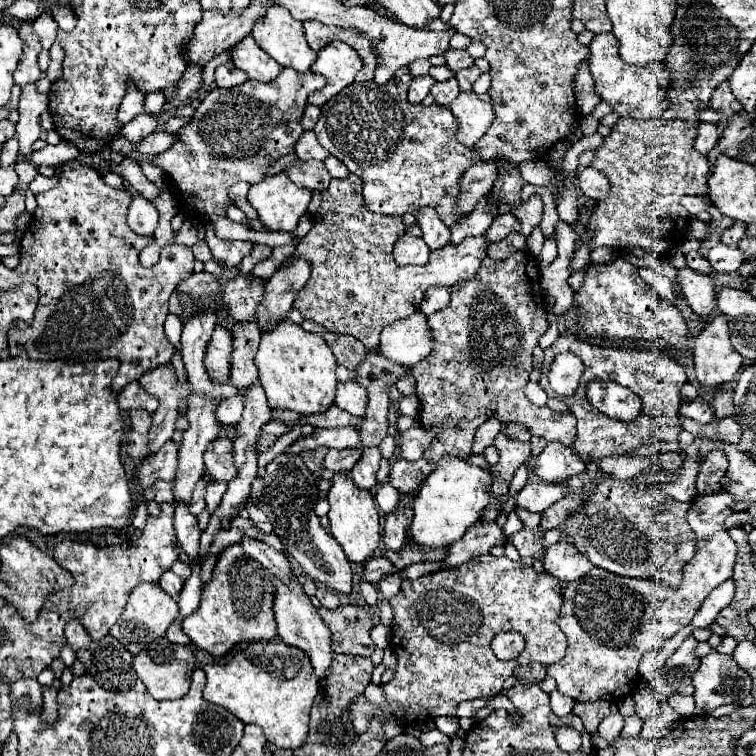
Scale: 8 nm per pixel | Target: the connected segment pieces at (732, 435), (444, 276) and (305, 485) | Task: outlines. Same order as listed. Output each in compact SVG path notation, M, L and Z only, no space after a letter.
M731 416L731 418L725 418L725 420L715 420L715 422L709 422L709 424L699 424L691 418L681 418L681 428L699 436L699 438L717 438L717 440L723 440L723 442L739 442L741 440L741 424Z
M349 174L343 180L331 180L329 188L321 192L323 202L321 202L317 214L313 216L313 228L295 248L295 256L303 256L303 258L311 260L313 270L311 270L309 282L297 294L293 306L301 310L303 318L315 320L331 332L355 336L367 350L377 350L381 330L387 324L391 324L393 320L407 318L407 316L415 314L423 296L425 296L425 290L431 284L441 284L441 286L451 288L459 282L473 280L477 276L481 260L487 258L489 242L485 236L471 236L457 246L445 246L445 248L435 250L429 264L425 264L425 266L399 266L399 264L395 264L391 252L393 252L393 244L405 234L405 224L403 224L401 216L373 214L365 206L361 190L363 190L363 184L361 184L359 176Z
M291 452L277 454L265 470L265 476L255 478L251 484L251 494L247 500L255 500L259 508L273 522L275 534L283 540L287 554L301 566L305 574L309 574L317 584L325 584L329 590L349 596L351 594L351 566L343 552L343 548L335 542L335 538L321 526L313 506L319 500L317 478L303 464L301 456Z

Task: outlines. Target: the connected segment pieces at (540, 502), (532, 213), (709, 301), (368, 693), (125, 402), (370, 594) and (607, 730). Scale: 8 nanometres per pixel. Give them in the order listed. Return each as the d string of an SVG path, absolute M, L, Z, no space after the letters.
M525 484L513 498L515 498L515 510L525 508L529 512L545 512L551 504L561 500L567 494L565 486L555 484Z
M533 194L529 200L525 200L519 208L515 208L515 216L523 222L523 236L529 236L531 230L535 228L535 224L539 224L541 216L543 216L543 202L539 194Z
M691 268L679 270L679 280L681 280L681 294L685 296L687 304L703 318L711 314L715 308L715 282L713 278L699 274Z
M372 682L365 689L364 695L370 703L382 704L385 702L385 696L382 687Z
M139 382L127 384L127 388L119 394L119 408L131 410L131 408L143 408L147 412L155 412L159 408L159 400L145 392L145 388Z
M361 584L361 596L363 600L369 604L369 606L375 606L377 604L377 586L373 584Z
M615 712L615 714L611 714L611 716L605 716L605 718L601 720L601 724L599 724L601 736L605 736L607 740L615 738L617 734L621 734L623 722L625 722L625 716L619 714L619 712Z

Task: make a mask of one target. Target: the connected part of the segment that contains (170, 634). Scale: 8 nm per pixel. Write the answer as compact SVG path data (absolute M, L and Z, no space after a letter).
M177 616L165 636L167 636L173 644L187 645L191 640L187 638L187 634L183 634L183 630L181 630L181 620L183 620L183 616Z

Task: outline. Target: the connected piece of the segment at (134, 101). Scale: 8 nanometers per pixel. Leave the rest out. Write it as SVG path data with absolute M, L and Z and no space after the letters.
M129 84L129 90L127 90L127 94L125 94L125 98L123 98L121 106L119 106L119 112L117 112L117 120L119 120L121 126L125 126L139 112L145 112L143 98L145 98L145 94L139 92L133 84Z

